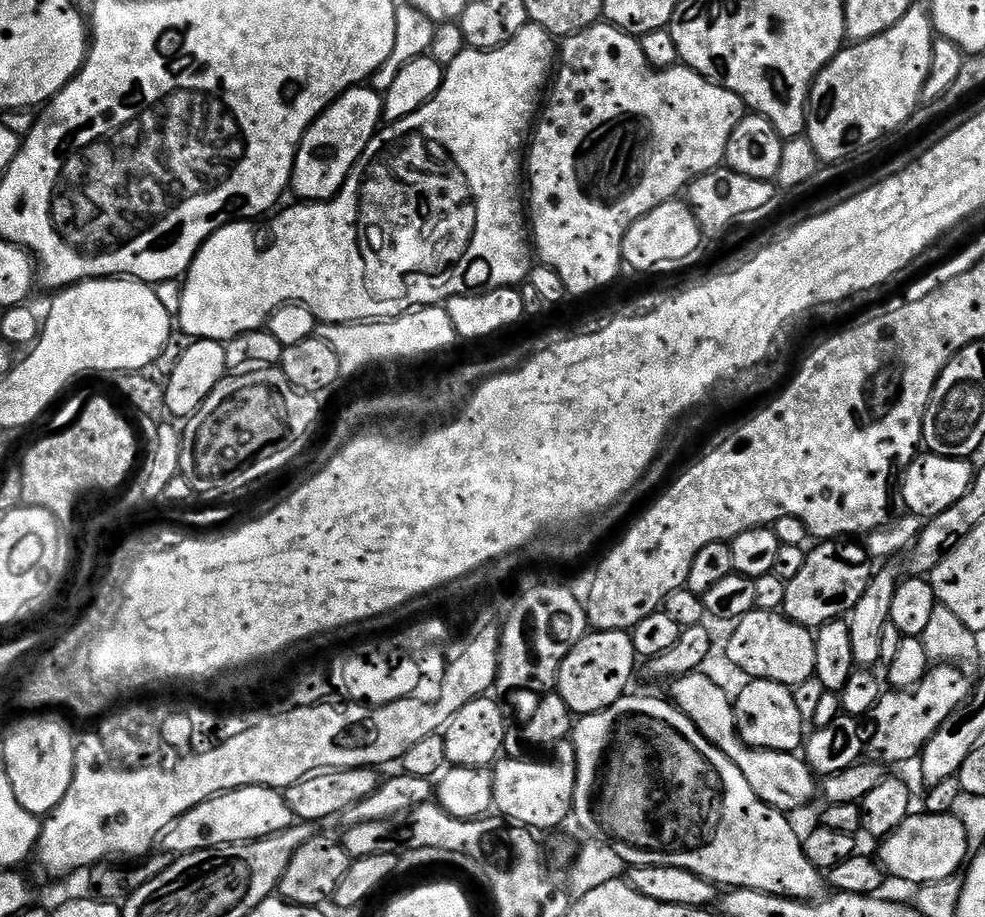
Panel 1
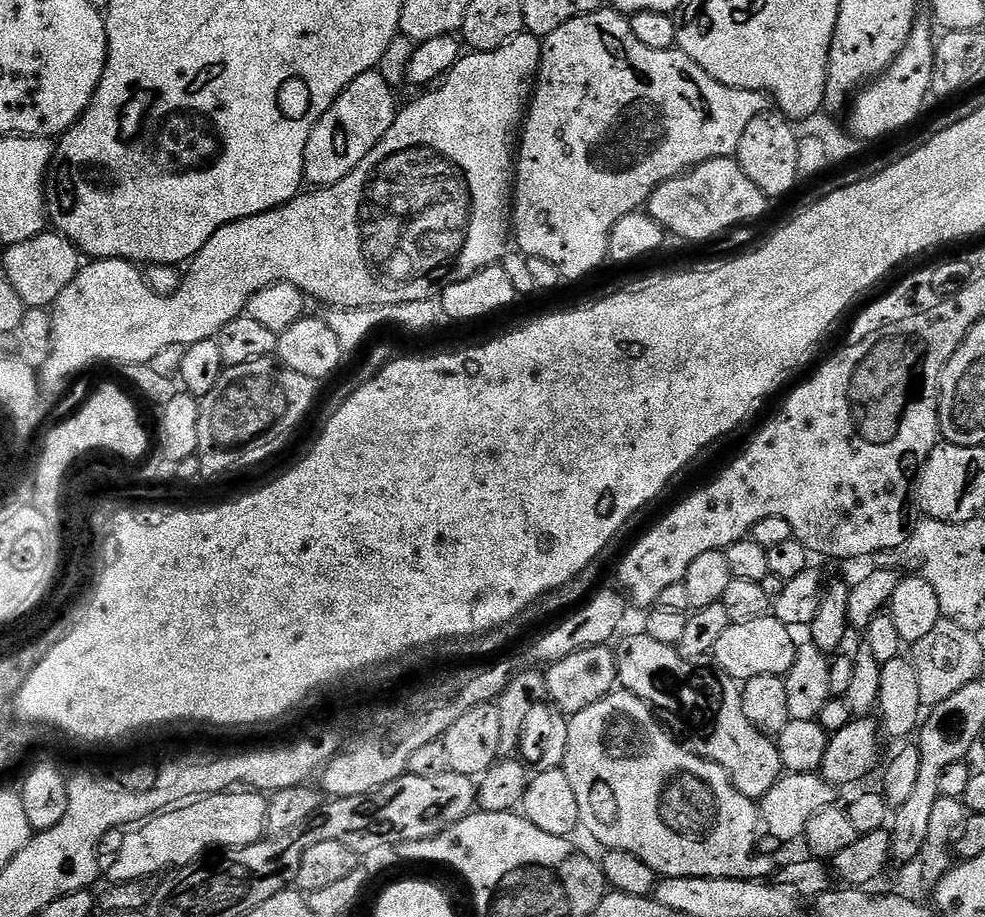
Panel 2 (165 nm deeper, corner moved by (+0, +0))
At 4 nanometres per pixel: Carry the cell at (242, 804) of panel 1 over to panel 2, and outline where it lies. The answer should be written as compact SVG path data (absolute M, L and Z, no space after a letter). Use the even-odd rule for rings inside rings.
M229 790L165 810L143 821L135 830L123 833L125 836L120 844L120 853L109 868L107 865L106 876L109 876L108 880L113 885L143 881L152 878L148 876L155 872L167 873L169 870L186 868L213 850L257 844L266 836L267 809L267 799L255 790Z

